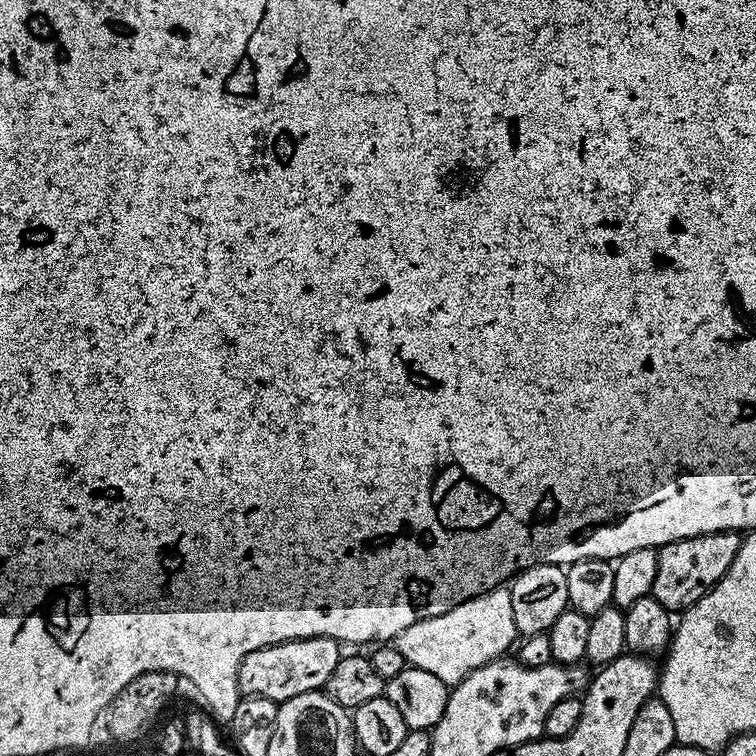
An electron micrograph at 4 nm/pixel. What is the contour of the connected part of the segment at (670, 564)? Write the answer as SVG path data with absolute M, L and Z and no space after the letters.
M715 532L663 544L658 549L658 575L654 578L651 595L658 602L662 602L662 606L666 606L668 612L682 614L690 606L694 606L694 602L698 602L698 598L705 596L724 577L726 570L730 570L730 562L734 562L734 557L738 554L741 539L739 532Z

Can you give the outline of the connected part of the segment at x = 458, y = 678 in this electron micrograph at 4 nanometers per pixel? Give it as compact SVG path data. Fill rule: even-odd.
M501 586L486 594L478 594L458 606L454 610L446 610L446 614L438 614L434 618L426 618L422 622L414 622L414 626L406 626L394 643L402 654L405 665L418 670L430 670L437 678L442 678L450 686L462 682L475 668L489 664L491 660L501 659L508 647L515 645L518 633L514 626L514 606L510 602L510 587Z

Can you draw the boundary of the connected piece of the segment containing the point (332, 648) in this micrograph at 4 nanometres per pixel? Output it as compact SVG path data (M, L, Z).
M325 636L287 640L281 644L259 648L242 658L238 670L240 694L270 698L274 703L281 705L285 700L298 698L298 694L321 691L327 685L334 666L338 666L341 655L340 641Z

